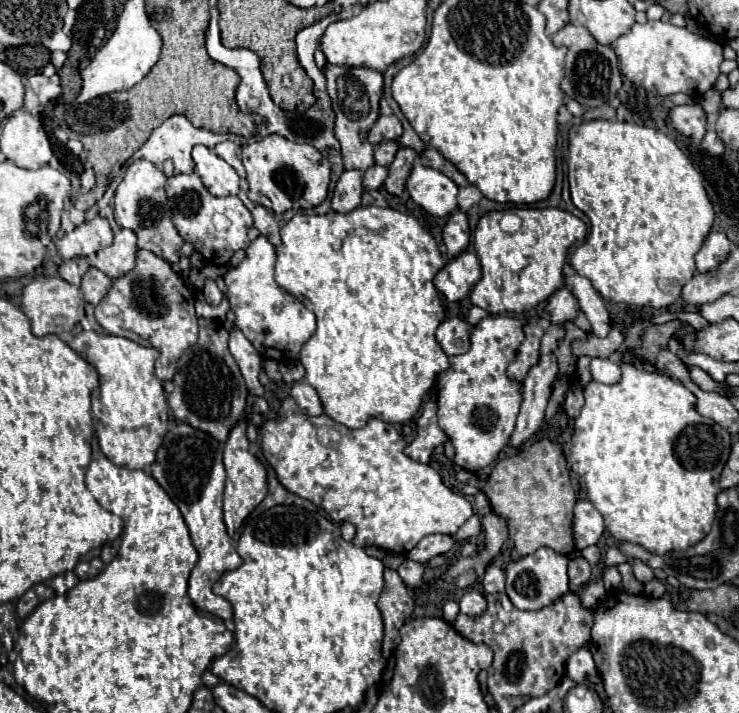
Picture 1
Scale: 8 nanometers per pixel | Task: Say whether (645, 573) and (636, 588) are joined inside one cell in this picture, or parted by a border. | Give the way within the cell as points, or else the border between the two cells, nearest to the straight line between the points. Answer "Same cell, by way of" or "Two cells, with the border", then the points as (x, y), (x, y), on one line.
Two cells, with the border (630, 563), (633, 568), (633, 574), (635, 575), (635, 578), (637, 578), (639, 582), (642, 582), (644, 584)

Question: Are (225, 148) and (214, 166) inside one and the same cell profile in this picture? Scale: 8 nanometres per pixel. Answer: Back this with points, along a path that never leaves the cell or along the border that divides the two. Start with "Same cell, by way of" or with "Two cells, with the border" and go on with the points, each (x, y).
Two cells, with the border (214, 149), (229, 166), (235, 169), (235, 172), (237, 172), (242, 181)

